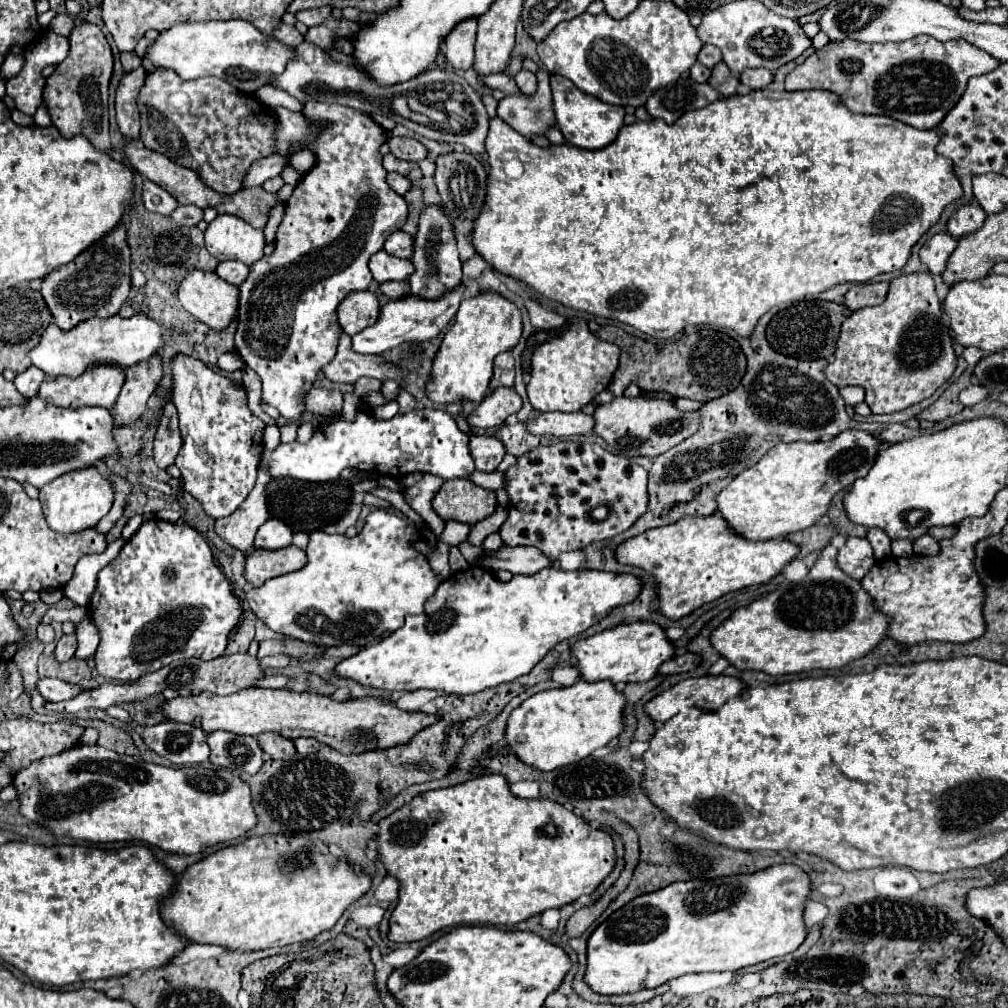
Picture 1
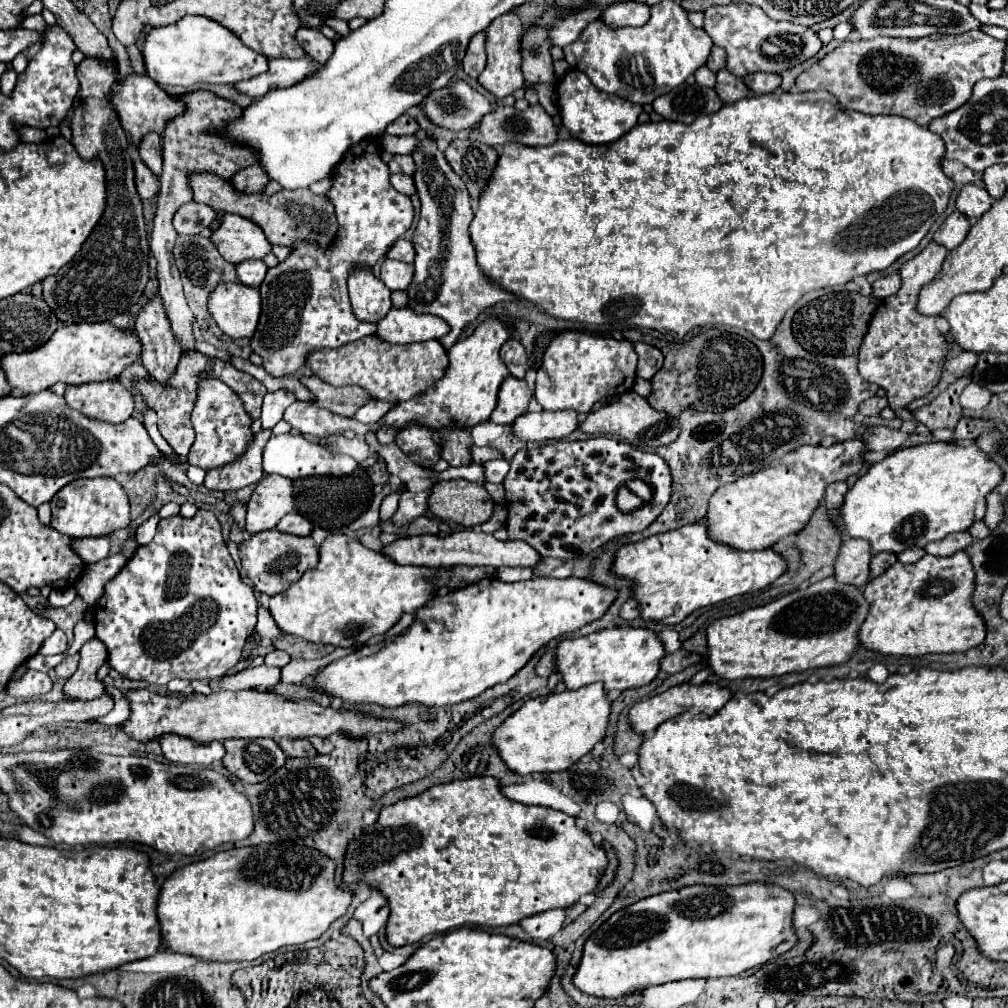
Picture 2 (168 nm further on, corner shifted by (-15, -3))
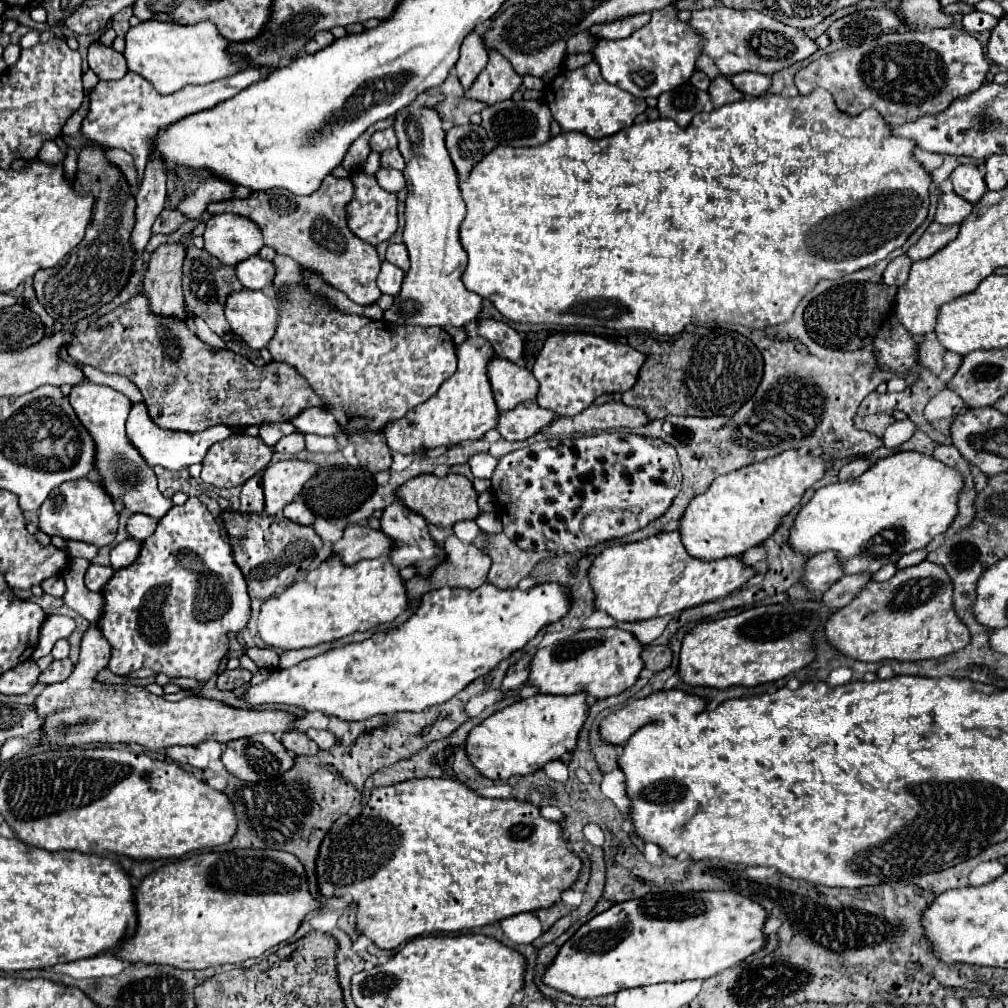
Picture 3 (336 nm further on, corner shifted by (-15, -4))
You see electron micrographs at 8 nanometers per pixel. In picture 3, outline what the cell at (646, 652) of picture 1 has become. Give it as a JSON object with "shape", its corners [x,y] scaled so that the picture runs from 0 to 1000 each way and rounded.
{"shape":[[[615,623],[573,625],[562,635],[534,643],[526,657],[524,679],[538,688],[581,687],[591,694],[611,690],[633,675],[635,665],[639,663],[635,647],[637,639],[621,625]]]}

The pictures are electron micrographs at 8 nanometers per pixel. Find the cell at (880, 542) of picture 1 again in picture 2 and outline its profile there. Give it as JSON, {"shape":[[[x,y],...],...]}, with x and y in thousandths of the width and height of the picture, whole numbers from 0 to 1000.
{"shape":[[[869,549],[867,553],[865,553],[865,570],[863,570],[863,574],[867,574],[867,572],[871,572],[871,570],[875,570],[883,561],[887,561],[891,557],[891,551],[889,549]]]}

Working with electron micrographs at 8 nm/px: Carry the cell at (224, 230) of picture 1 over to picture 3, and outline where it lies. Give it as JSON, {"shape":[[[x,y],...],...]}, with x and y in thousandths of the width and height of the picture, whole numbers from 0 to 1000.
{"shape":[[[216,212],[204,220],[202,246],[222,262],[234,264],[262,244],[254,220],[236,212]]]}

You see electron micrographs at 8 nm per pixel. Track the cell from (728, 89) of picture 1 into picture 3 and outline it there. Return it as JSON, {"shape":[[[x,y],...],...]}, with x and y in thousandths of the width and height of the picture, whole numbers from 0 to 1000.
{"shape":[[[712,75],[710,79],[706,79],[706,83],[702,87],[702,93],[704,93],[704,101],[708,103],[708,107],[714,107],[714,105],[724,103],[724,101],[732,101],[732,99],[738,97],[738,93],[732,91],[722,81],[722,77],[718,77],[718,75]]]}

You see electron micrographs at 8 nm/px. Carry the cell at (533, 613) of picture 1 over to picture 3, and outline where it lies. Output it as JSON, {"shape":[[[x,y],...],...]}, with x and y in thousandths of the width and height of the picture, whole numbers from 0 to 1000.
{"shape":[[[478,579],[472,585],[437,583],[419,593],[417,603],[397,621],[371,627],[365,635],[329,643],[312,653],[300,655],[290,663],[270,663],[266,673],[258,679],[248,679],[240,688],[248,700],[282,698],[294,700],[302,706],[319,706],[337,714],[363,714],[377,708],[393,708],[399,704],[419,706],[425,700],[438,698],[452,690],[468,675],[482,671],[494,657],[504,653],[510,645],[522,641],[534,625],[556,615],[565,603],[562,585],[552,579],[534,579],[526,585],[496,585],[488,579]]]}

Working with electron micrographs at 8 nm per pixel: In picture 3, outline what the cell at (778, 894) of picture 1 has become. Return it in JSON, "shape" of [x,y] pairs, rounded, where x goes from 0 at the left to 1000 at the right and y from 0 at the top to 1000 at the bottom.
{"shape":[[[661,885],[633,893],[621,893],[577,917],[567,927],[567,931],[558,937],[552,950],[542,960],[538,974],[569,990],[589,990],[611,986],[615,980],[633,980],[653,974],[700,972],[740,952],[746,944],[752,944],[760,937],[756,927],[758,915],[760,903],[752,895],[730,885]]]}

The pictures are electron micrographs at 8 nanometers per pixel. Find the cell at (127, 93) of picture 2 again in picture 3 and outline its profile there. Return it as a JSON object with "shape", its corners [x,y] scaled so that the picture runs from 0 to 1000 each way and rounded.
{"shape":[[[246,67],[240,69],[238,73],[232,73],[230,77],[222,77],[222,79],[214,79],[208,83],[200,83],[200,85],[185,85],[173,93],[157,93],[149,81],[145,81],[143,77],[139,77],[137,73],[127,71],[121,79],[115,81],[103,81],[99,79],[91,89],[89,89],[89,105],[87,105],[87,113],[81,119],[81,127],[79,133],[97,145],[103,147],[121,147],[127,153],[131,153],[133,157],[133,167],[137,171],[137,183],[141,179],[145,161],[147,161],[147,153],[149,153],[149,139],[155,135],[155,131],[171,121],[177,121],[196,109],[204,109],[214,105],[214,101],[222,101],[230,95],[234,95],[238,89],[242,89],[244,85],[256,81],[258,77],[264,77],[264,73],[258,73],[258,69],[254,67]]]}

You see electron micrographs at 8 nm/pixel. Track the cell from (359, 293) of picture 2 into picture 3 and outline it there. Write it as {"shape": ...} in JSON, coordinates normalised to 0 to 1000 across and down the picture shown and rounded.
{"shape":[[[329,173],[321,177],[317,187],[308,194],[294,194],[286,188],[272,190],[252,190],[244,198],[222,198],[206,204],[208,212],[240,212],[252,218],[260,232],[262,242],[270,244],[276,252],[292,256],[302,266],[317,272],[329,286],[341,290],[349,300],[357,304],[367,304],[377,296],[373,284],[373,274],[377,270],[377,258],[373,246],[359,240],[349,232],[343,220],[343,204],[351,194],[351,185],[345,177],[331,177]]]}

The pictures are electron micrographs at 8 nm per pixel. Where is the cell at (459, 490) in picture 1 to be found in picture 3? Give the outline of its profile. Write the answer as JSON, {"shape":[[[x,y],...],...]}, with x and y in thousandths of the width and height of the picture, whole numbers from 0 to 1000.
{"shape":[[[417,470],[403,480],[399,480],[393,486],[393,492],[397,498],[401,498],[403,504],[417,510],[421,516],[433,522],[450,522],[456,516],[472,516],[474,508],[474,490],[468,482],[468,478],[462,472],[454,470],[442,470],[442,472],[431,472],[431,470]]]}

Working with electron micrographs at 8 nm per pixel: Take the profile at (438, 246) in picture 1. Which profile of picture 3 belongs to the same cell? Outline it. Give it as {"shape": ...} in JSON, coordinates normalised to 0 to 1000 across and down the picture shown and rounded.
{"shape":[[[403,105],[397,113],[391,113],[391,131],[395,137],[395,149],[403,159],[401,177],[405,194],[401,200],[401,242],[407,252],[407,268],[401,274],[399,288],[393,294],[391,302],[381,308],[381,317],[389,321],[409,321],[409,323],[462,323],[466,317],[472,317],[478,306],[478,296],[458,282],[456,274],[462,266],[462,250],[456,242],[454,228],[462,212],[462,204],[454,187],[454,173],[440,145],[440,127],[435,111],[423,105]]]}

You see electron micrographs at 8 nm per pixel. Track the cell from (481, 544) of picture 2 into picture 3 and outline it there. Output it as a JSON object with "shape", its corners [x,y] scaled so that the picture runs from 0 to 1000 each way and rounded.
{"shape":[[[349,520],[341,526],[341,532],[329,540],[329,550],[337,554],[339,560],[349,562],[363,554],[377,554],[385,550],[389,542],[387,534],[381,528],[369,526],[367,522]]]}

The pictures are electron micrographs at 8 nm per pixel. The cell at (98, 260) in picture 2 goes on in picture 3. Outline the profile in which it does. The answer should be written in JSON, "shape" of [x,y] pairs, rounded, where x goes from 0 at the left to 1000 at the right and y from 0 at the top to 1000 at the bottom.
{"shape":[[[89,143],[79,151],[73,188],[77,192],[93,194],[93,210],[91,220],[85,226],[85,234],[60,262],[34,272],[38,300],[56,319],[62,319],[63,323],[73,323],[77,317],[89,315],[109,302],[127,282],[133,254],[129,230],[135,218],[135,200],[121,171],[105,159],[103,147]]]}

